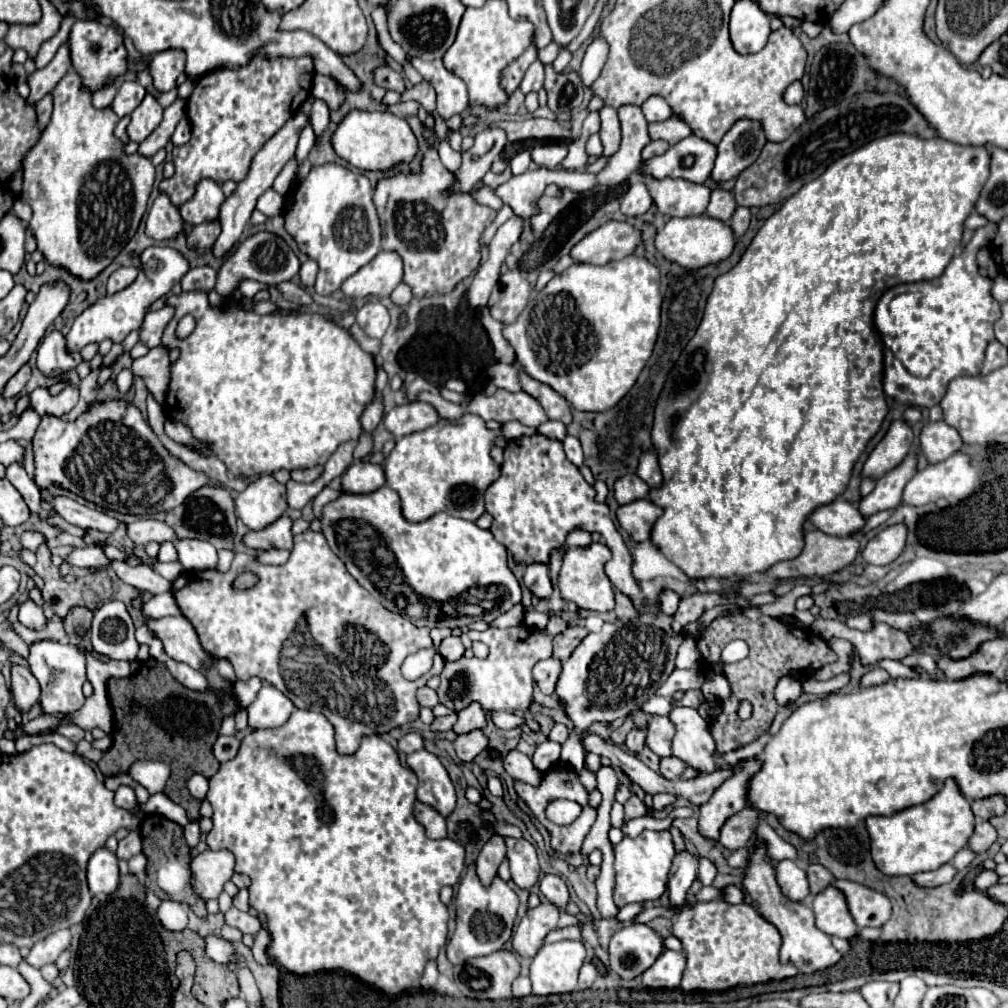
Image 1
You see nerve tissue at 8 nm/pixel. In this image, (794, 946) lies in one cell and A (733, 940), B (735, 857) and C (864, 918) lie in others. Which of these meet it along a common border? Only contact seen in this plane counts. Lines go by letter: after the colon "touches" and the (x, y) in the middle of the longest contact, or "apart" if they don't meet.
A: touches (780, 936)
B: touches (748, 858)
C: apart

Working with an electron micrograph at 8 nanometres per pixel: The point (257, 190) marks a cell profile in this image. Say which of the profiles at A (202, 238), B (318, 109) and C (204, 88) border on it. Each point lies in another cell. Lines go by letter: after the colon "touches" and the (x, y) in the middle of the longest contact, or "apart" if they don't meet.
A: touches (220, 232)
B: touches (310, 107)
C: touches (273, 135)

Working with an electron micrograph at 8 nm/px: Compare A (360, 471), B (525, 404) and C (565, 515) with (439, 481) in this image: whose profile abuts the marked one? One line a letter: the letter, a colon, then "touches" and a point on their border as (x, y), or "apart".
A: touches (384, 474)
B: touches (520, 422)
C: touches (489, 486)

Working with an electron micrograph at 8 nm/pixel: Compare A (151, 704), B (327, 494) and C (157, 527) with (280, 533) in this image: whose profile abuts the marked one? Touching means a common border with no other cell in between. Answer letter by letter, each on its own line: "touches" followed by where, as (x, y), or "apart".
A: apart
B: apart
C: apart

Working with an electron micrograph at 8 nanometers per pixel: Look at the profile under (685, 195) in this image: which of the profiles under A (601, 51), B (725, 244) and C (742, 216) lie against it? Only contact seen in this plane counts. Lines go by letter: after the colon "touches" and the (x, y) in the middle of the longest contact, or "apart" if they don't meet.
A: apart
B: touches (685, 216)
C: apart

